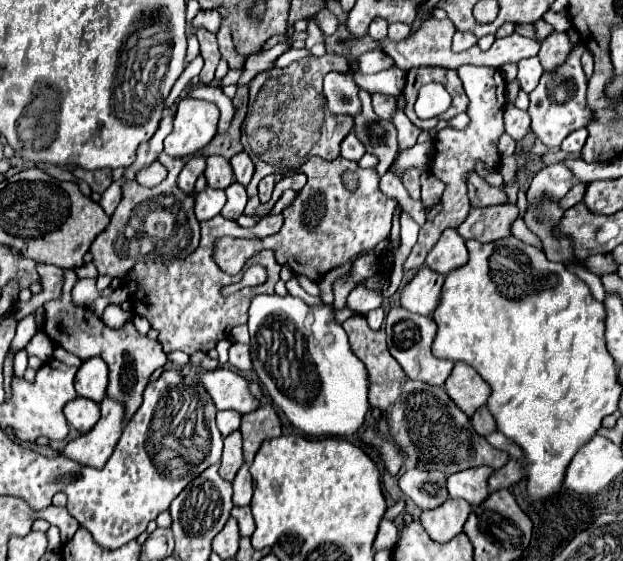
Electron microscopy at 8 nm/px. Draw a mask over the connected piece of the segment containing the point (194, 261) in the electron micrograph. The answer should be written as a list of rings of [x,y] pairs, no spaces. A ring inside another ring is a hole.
[[[269,214],[269,216],[261,218],[253,228],[241,228],[235,220],[215,216],[207,222],[201,222],[201,242],[199,242],[197,250],[193,254],[189,254],[189,258],[169,262],[169,264],[147,262],[147,260],[141,260],[135,264],[135,268],[125,278],[127,282],[131,282],[131,280],[139,282],[141,290],[145,292],[143,298],[139,296],[139,302],[135,304],[135,312],[139,316],[145,316],[149,320],[149,324],[155,330],[159,330],[159,334],[163,336],[162,348],[167,354],[173,350],[181,350],[181,352],[191,356],[193,352],[199,352],[199,350],[201,352],[213,350],[219,340],[229,338],[229,332],[235,326],[241,326],[247,322],[247,308],[249,308],[251,298],[257,292],[259,294],[273,294],[273,286],[279,282],[281,266],[277,264],[273,252],[257,252],[257,254],[253,254],[253,258],[249,258],[245,270],[251,264],[263,264],[269,272],[269,280],[263,286],[243,288],[235,294],[221,296],[221,288],[227,284],[239,282],[243,278],[243,272],[239,272],[237,276],[223,274],[211,258],[213,242],[221,236],[249,236],[249,238],[271,236],[271,234],[277,234],[281,230],[281,226],[283,226],[281,214]]]

